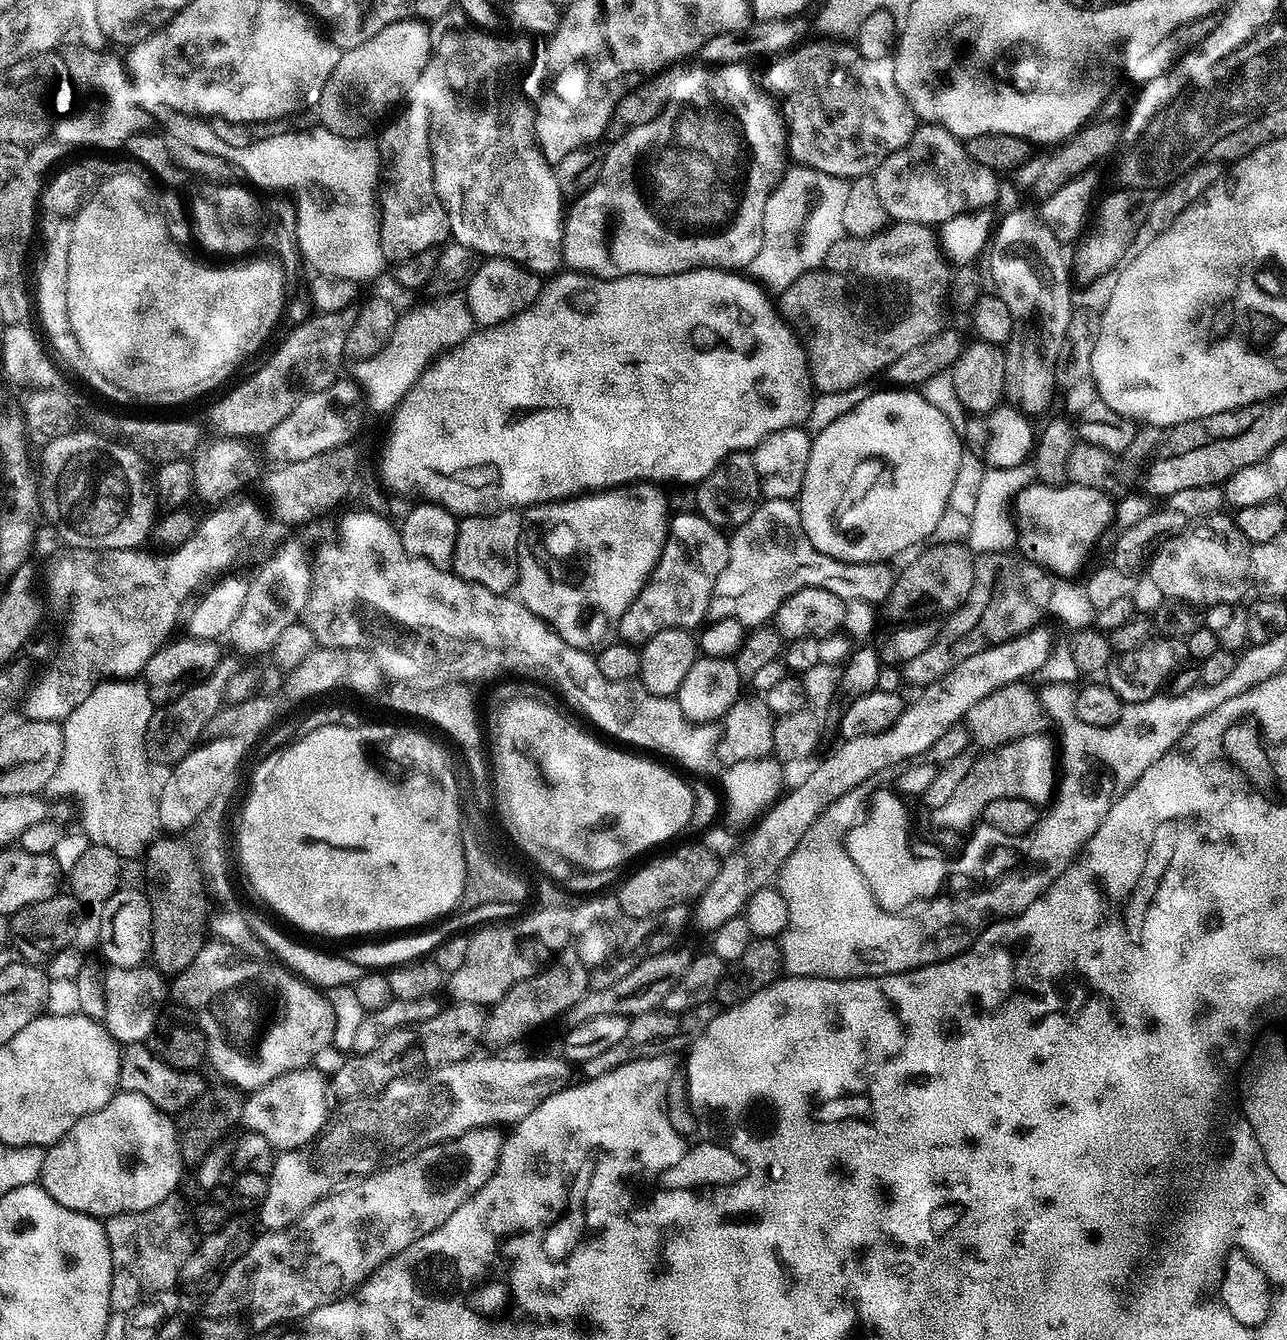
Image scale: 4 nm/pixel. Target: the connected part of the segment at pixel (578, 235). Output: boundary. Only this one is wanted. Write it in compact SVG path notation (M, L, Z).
M738 63L690 69L688 76L692 81L688 79L676 91L677 100L671 100L652 122L632 127L623 136L611 141L612 149L603 153L604 165L598 182L579 193L573 204L571 201L564 217L563 263L571 271L601 280L616 280L620 276L673 276L693 272L695 268L751 269L754 258L758 258L758 250L762 250L762 214L766 214L766 198L770 198L773 188L786 171L786 129L773 97L758 87L757 81L756 84L752 81L751 74L744 67L743 63Z

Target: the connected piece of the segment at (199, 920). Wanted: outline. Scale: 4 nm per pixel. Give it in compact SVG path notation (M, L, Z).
M172 834L163 838L153 840L143 853L143 887L146 889L152 911L151 961L158 972L175 976L190 966L192 960L197 957L198 950L204 948L204 931L208 932L210 928L210 896L206 891L205 878L199 872L194 854L185 841Z

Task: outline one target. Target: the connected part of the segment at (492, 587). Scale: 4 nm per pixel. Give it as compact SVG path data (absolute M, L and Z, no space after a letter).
M519 511L493 512L486 516L466 516L456 525L456 541L452 550L451 571L467 584L474 584L477 588L485 588L487 592L508 594L513 591L518 580L516 570L516 555L520 545L520 529L522 516Z

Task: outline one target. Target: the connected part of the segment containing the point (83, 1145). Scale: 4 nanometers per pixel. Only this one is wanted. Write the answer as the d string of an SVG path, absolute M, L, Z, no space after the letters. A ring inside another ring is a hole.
M120 1090L110 1098L110 1102L106 1102L106 1106L102 1106L102 1110L78 1118L70 1131L44 1152L39 1183L54 1202L87 1216L107 1218L158 1206L158 1202L179 1189L176 1187L184 1171L186 1165L180 1157L177 1121L142 1094Z

